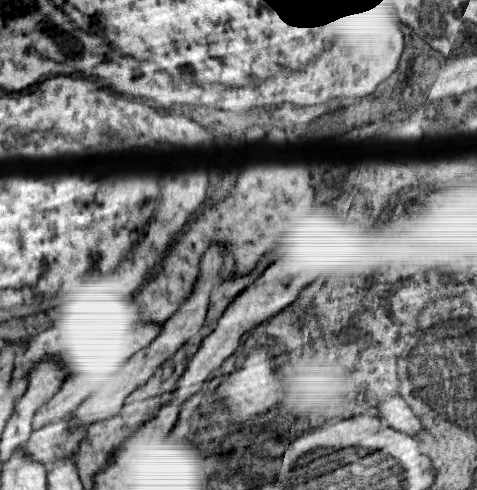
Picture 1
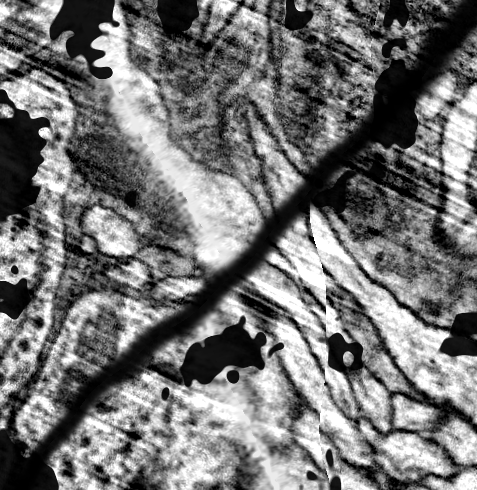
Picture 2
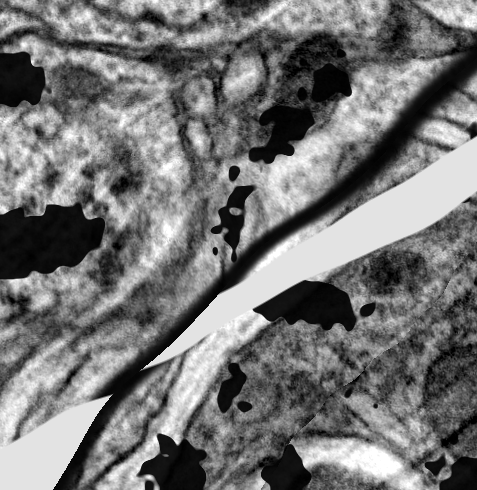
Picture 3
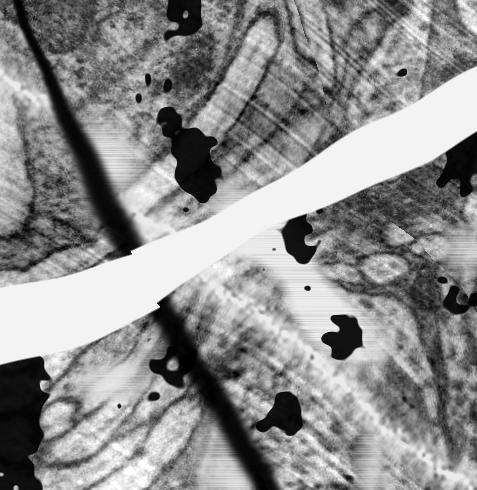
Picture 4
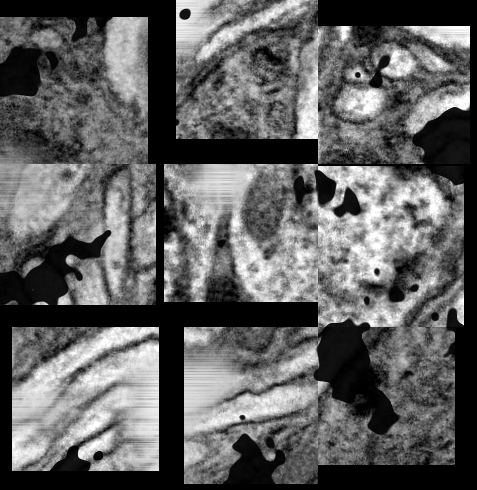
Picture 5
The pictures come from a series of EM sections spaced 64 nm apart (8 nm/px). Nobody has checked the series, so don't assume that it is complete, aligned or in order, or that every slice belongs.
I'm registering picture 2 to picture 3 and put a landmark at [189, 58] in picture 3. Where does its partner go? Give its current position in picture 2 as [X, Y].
[70, 278]

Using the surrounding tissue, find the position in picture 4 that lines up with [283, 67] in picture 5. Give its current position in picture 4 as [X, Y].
[57, 218]

